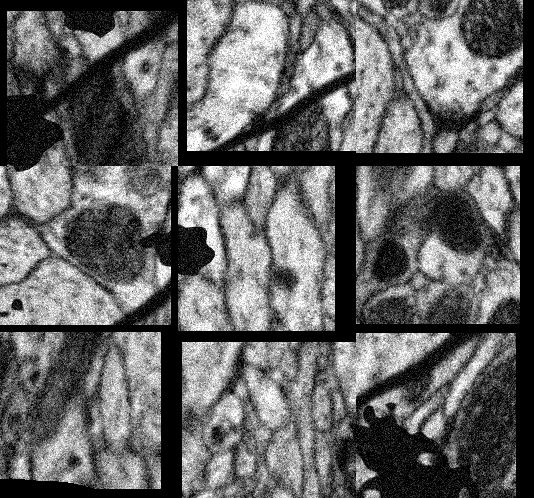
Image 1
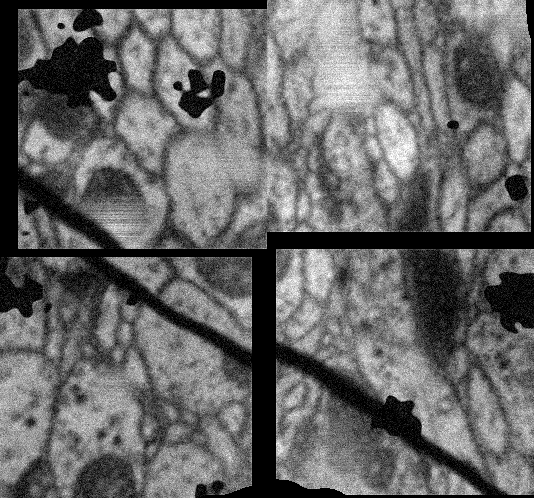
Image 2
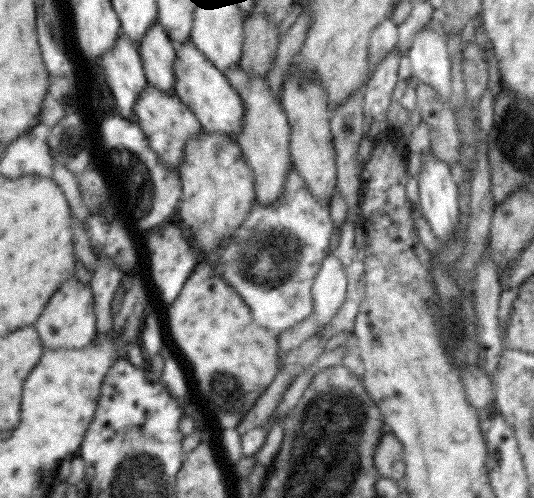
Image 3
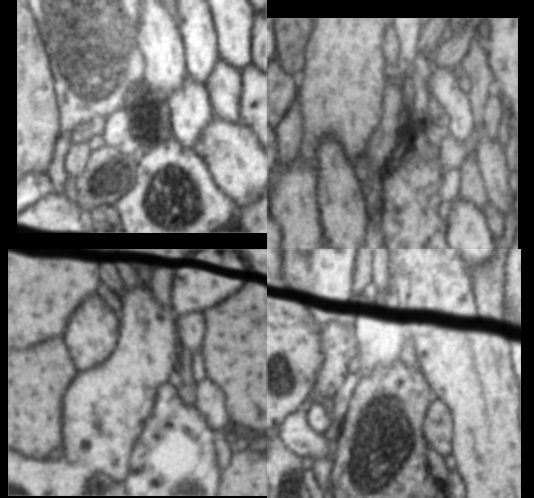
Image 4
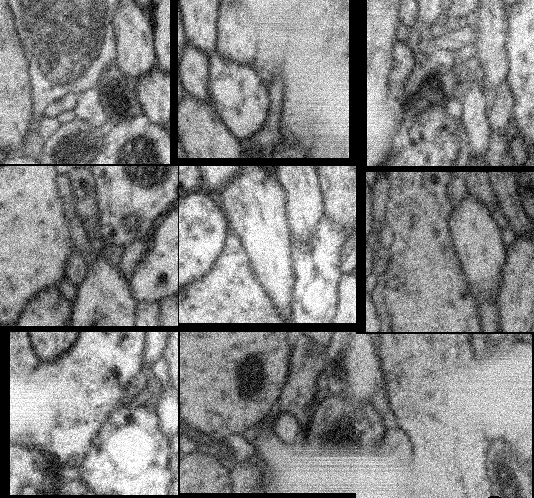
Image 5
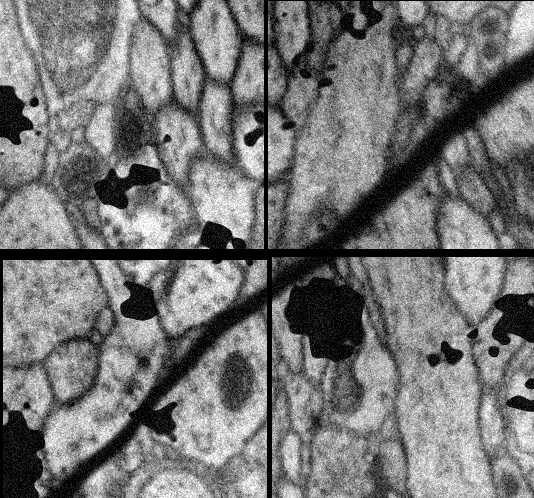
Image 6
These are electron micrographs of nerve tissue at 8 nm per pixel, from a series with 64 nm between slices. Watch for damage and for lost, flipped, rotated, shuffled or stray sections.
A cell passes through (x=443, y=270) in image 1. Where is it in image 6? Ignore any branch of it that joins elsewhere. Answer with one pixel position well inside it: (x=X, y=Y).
(x=100, y=132)

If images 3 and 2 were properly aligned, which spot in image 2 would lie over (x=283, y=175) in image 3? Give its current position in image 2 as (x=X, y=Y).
(x=264, y=178)

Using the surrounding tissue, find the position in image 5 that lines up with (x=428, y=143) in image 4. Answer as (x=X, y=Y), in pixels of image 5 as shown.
(x=435, y=122)

